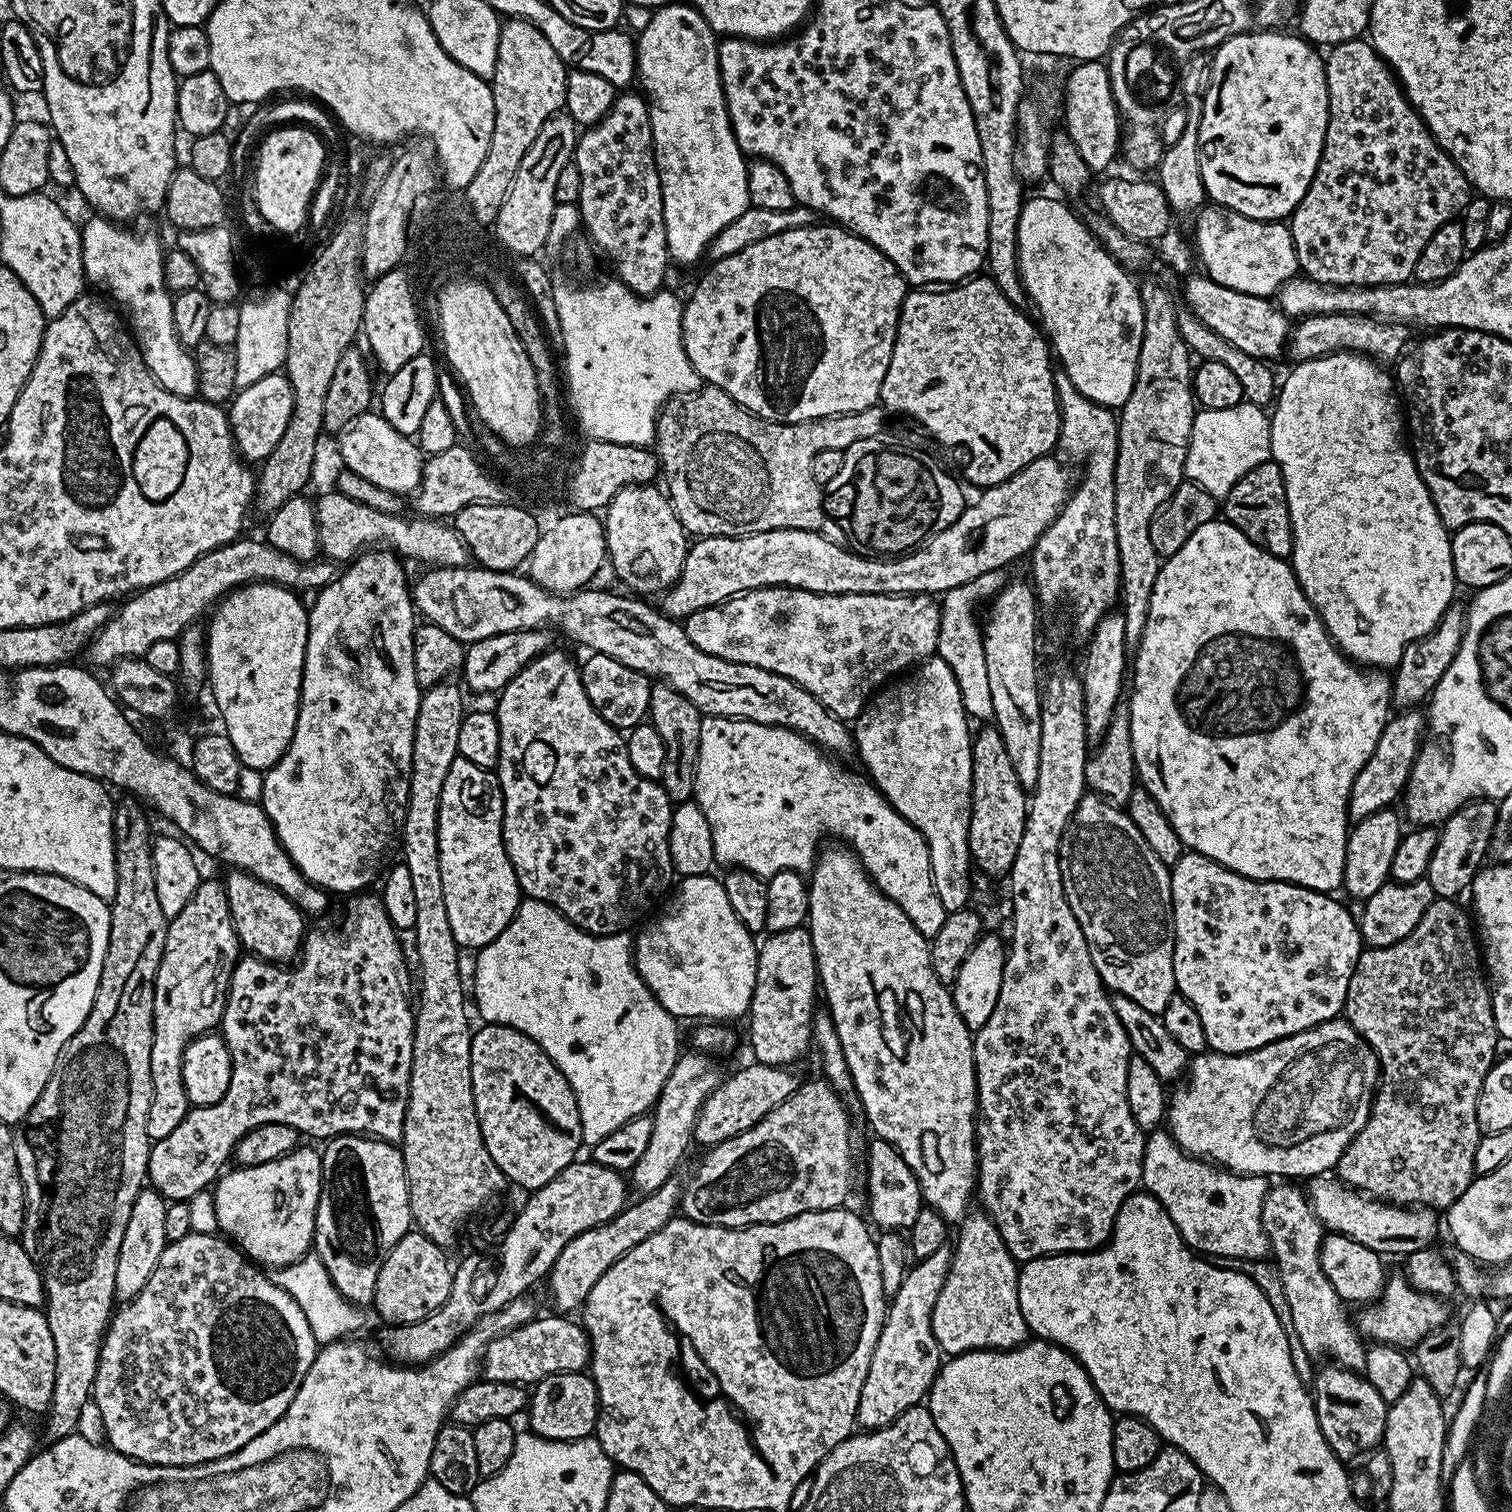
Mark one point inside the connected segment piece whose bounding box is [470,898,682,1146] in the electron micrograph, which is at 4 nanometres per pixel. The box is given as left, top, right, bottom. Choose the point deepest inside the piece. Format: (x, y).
(579, 996)

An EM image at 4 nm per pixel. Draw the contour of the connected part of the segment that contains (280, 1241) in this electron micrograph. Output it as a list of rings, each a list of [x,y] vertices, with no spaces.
[[[301,1146],[274,1162],[249,1168],[237,1167],[236,1172],[229,1171],[221,1175],[215,1181],[212,1192],[217,1229],[235,1244],[247,1259],[260,1266],[269,1264],[269,1269],[272,1270],[284,1268],[309,1255],[316,1234],[316,1211],[320,1197],[320,1157],[321,1153],[317,1149],[315,1152],[312,1148]]]

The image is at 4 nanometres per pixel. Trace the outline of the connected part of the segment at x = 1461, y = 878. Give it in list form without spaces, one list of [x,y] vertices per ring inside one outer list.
[[[1472,800],[1449,816],[1439,829],[1438,846],[1430,858],[1426,879],[1440,898],[1460,898],[1472,887],[1472,880],[1485,863],[1496,825],[1497,805],[1491,800]]]

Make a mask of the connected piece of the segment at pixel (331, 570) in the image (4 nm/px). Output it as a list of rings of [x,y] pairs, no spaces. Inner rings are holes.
[[[241,538],[224,544],[221,548],[215,548],[213,552],[207,552],[205,556],[199,556],[179,576],[163,580],[149,588],[139,589],[135,594],[129,595],[123,601],[125,604],[117,612],[115,609],[114,615],[106,621],[104,627],[88,641],[87,663],[97,664],[98,667],[108,670],[120,660],[144,658],[156,642],[175,641],[185,628],[197,621],[195,619],[202,612],[207,613],[221,597],[243,585],[271,582],[283,584],[285,588],[293,590],[319,590],[327,586],[331,580],[337,579],[338,568],[335,563],[324,558],[305,562],[295,556],[287,556],[263,539],[260,540]]]

